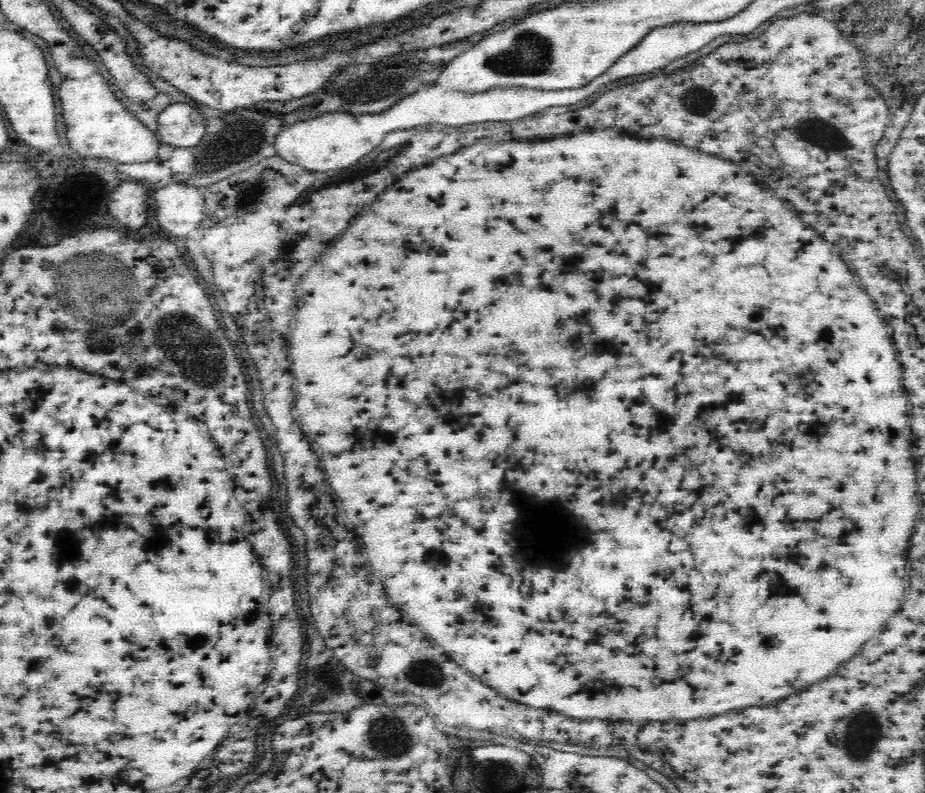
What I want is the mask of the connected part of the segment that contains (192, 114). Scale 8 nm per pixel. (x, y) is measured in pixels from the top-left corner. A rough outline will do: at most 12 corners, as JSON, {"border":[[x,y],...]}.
{"border":[[170,104],[159,142],[190,148],[204,136],[202,109]]}

